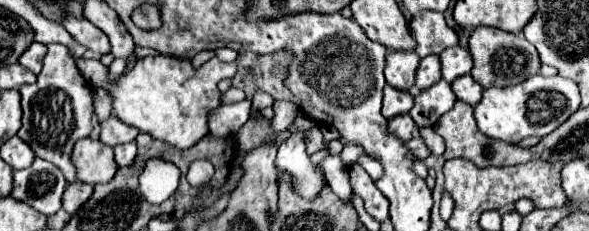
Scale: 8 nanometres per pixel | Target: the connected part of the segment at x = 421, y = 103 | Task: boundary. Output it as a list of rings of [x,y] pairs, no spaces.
[[[440,79],[436,85],[420,91],[414,97],[414,107],[410,109],[410,117],[418,127],[432,127],[446,111],[452,109],[456,95],[450,89],[450,83]]]

